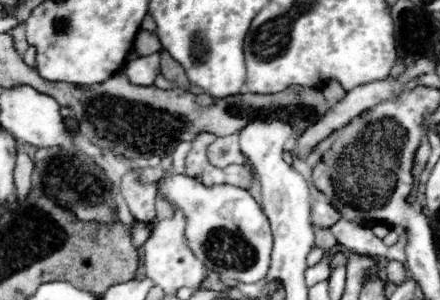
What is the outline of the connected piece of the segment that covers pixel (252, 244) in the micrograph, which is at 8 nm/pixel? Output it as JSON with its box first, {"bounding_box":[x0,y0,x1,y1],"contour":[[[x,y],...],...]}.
{"bounding_box":[159,173,273,283],"contour":[[[177,173],[167,181],[159,181],[159,191],[185,213],[185,235],[189,237],[193,253],[205,267],[241,283],[259,283],[265,279],[271,265],[273,237],[269,219],[249,191],[233,185],[205,187],[199,179]]]}

